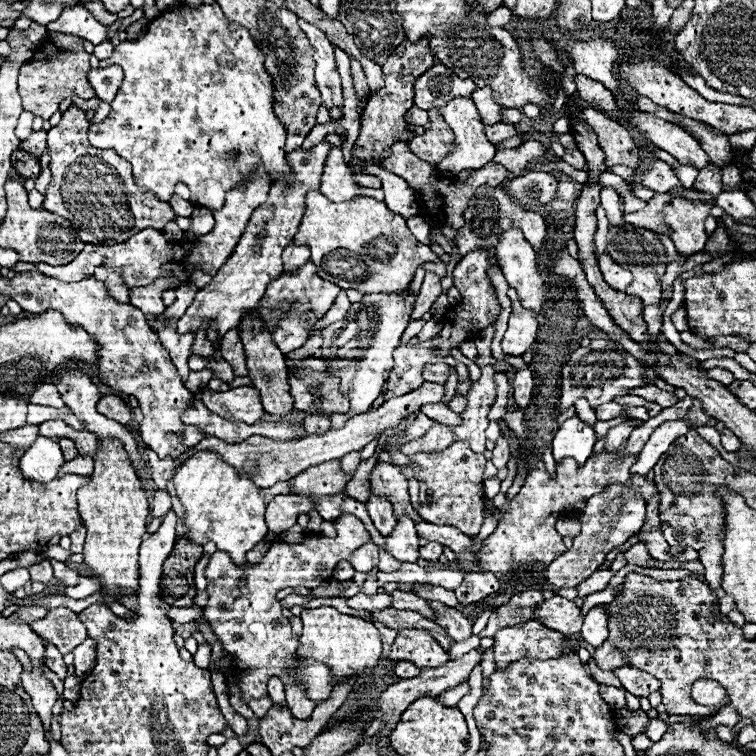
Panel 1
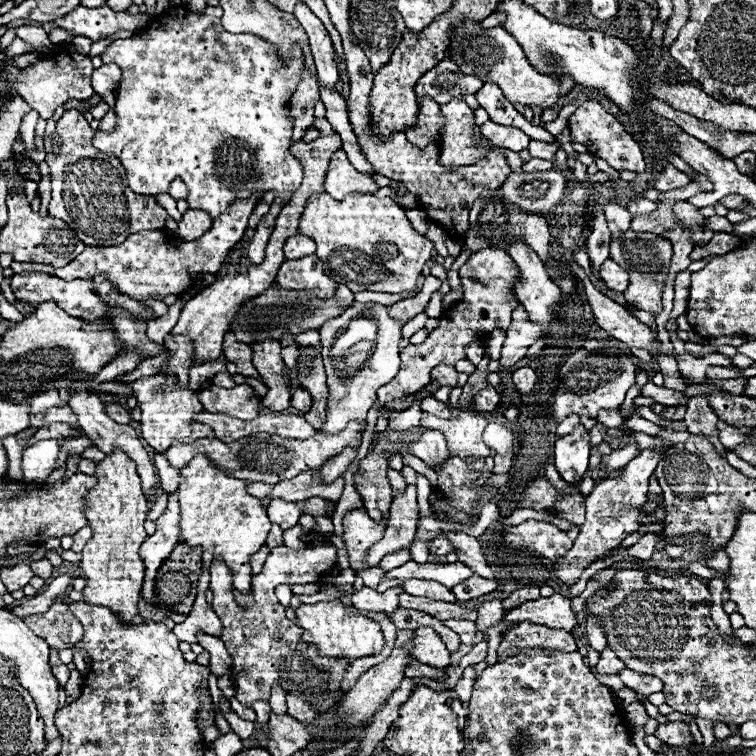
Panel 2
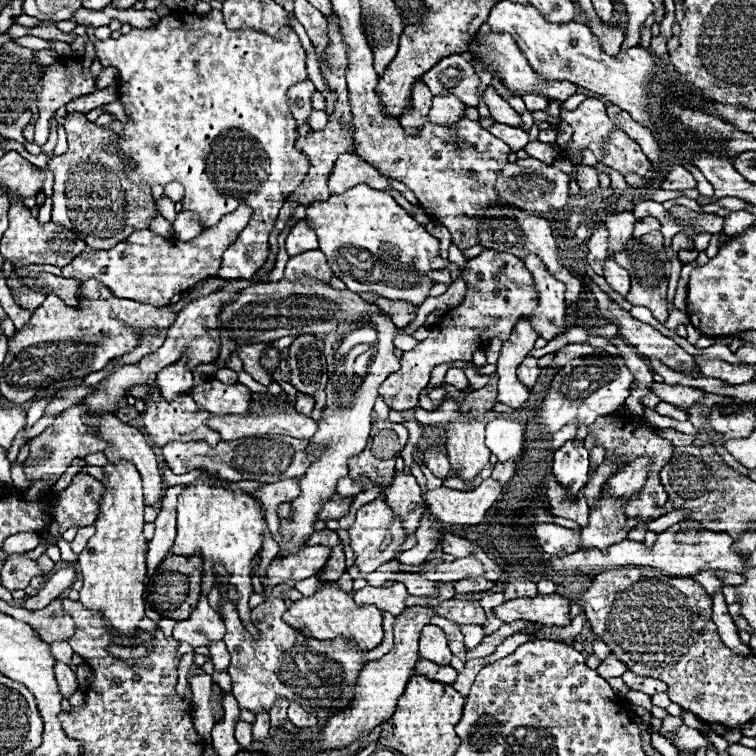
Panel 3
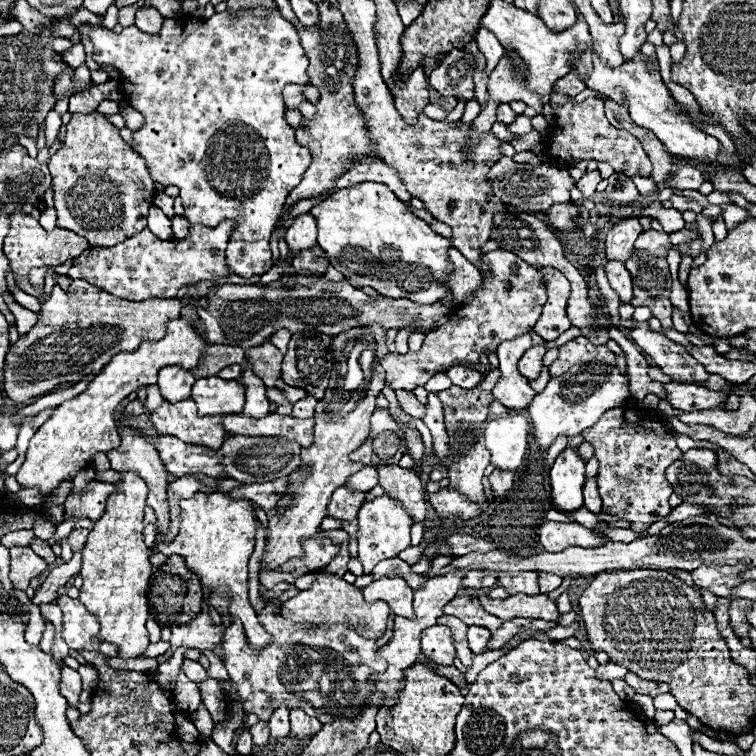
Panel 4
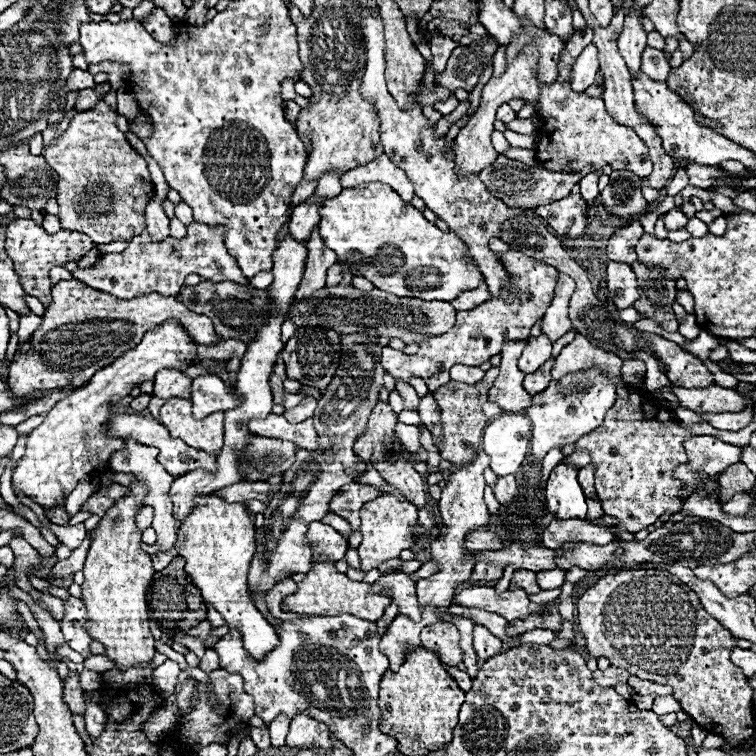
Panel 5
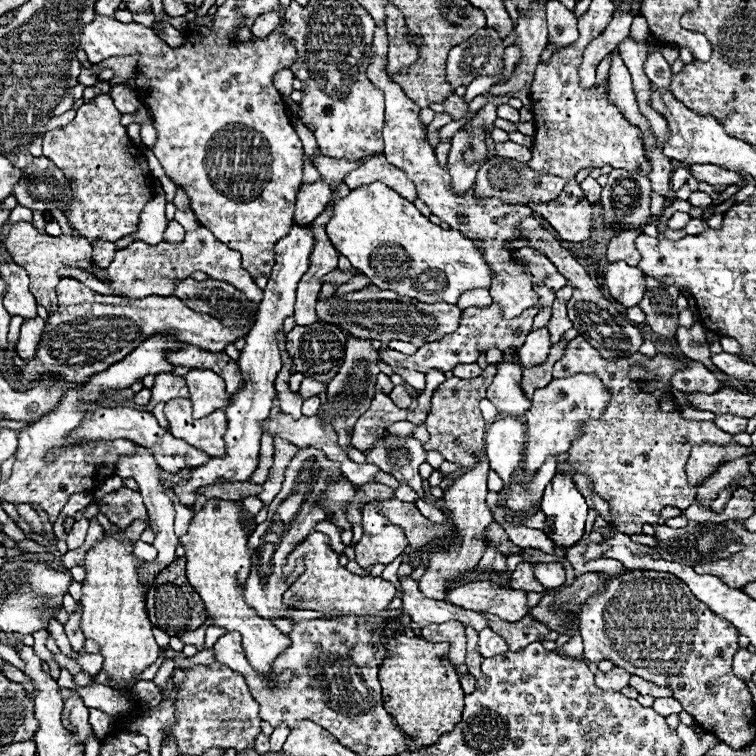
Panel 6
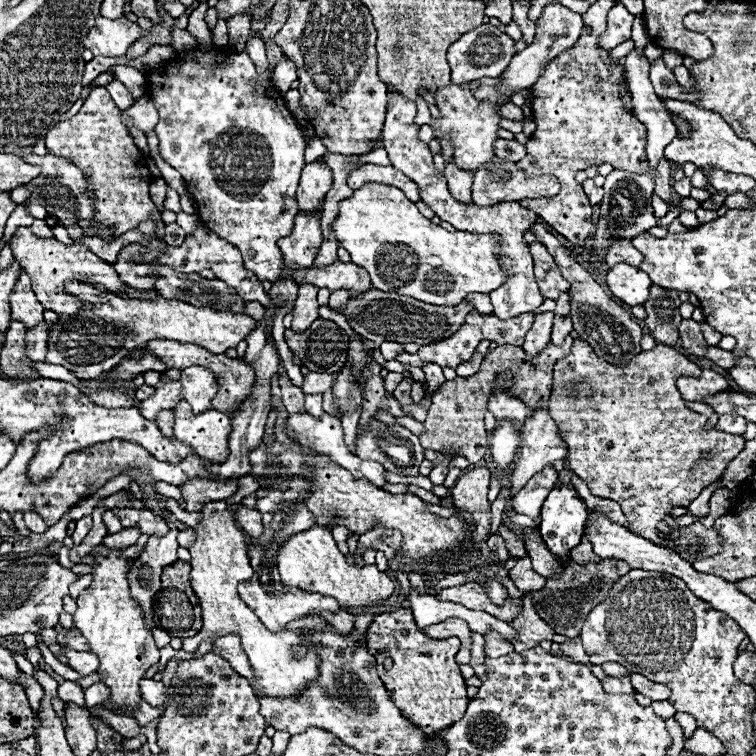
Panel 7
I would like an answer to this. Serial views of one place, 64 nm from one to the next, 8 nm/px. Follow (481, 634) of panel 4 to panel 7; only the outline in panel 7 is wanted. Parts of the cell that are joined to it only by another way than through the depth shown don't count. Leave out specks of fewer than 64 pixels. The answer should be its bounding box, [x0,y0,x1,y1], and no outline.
[484,632,514,658]

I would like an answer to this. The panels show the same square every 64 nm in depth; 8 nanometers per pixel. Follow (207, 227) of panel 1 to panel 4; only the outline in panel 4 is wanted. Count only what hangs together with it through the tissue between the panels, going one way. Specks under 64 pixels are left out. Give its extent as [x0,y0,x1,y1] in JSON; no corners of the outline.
[172,216,190,240]

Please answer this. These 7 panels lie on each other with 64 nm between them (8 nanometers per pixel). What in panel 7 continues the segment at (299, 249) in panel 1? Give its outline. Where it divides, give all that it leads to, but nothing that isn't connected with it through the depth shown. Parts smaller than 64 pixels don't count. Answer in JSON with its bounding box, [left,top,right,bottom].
[296,162,332,212]

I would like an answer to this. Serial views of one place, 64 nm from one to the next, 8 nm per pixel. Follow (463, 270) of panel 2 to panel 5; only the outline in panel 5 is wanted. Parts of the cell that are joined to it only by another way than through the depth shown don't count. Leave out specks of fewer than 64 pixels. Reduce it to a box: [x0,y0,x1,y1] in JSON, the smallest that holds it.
[380,250,558,382]

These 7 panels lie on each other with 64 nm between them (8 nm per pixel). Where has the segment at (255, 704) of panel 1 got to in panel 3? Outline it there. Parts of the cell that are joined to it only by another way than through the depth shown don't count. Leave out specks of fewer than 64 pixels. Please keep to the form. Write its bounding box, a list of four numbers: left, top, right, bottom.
[252,710,270,740]

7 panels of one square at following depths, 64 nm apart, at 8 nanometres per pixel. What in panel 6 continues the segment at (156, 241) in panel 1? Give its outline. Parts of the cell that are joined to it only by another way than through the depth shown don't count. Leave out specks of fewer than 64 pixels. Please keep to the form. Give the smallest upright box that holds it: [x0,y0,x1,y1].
[106,226,262,302]

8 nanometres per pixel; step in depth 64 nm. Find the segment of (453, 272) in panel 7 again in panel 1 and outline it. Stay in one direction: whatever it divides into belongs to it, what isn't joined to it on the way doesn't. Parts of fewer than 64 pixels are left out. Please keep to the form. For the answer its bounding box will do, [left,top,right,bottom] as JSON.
[294,190,436,294]

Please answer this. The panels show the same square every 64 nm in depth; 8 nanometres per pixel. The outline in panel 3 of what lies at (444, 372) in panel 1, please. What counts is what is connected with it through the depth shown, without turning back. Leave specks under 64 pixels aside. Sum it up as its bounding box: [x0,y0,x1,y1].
[444,368,468,390]

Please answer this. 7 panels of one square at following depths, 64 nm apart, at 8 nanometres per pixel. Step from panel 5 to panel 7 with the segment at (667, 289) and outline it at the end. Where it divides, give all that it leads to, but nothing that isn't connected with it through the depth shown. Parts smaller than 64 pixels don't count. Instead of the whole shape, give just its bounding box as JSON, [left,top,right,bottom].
[642,284,682,346]

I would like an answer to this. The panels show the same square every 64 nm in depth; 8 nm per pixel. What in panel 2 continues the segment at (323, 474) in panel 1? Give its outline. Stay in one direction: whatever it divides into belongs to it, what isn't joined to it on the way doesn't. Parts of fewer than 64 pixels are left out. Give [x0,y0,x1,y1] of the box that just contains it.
[270,468,344,500]

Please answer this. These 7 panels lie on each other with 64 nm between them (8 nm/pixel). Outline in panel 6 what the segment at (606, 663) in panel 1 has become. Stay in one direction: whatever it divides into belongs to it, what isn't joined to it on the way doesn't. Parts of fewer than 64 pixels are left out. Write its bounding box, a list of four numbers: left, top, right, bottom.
[596,668,630,690]

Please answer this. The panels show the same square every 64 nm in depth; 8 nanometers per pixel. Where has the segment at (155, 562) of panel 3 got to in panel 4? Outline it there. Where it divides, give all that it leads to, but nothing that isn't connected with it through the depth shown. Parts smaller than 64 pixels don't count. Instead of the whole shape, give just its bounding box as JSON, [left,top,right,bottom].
[156,476,212,544]

